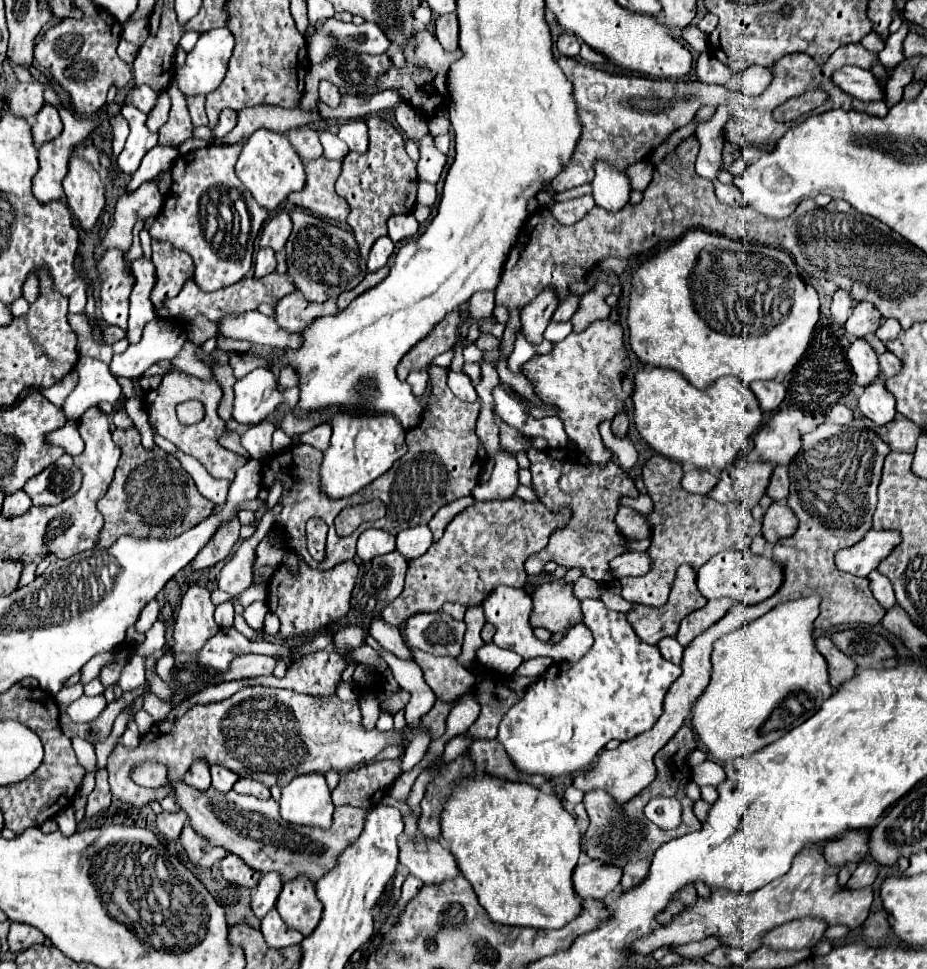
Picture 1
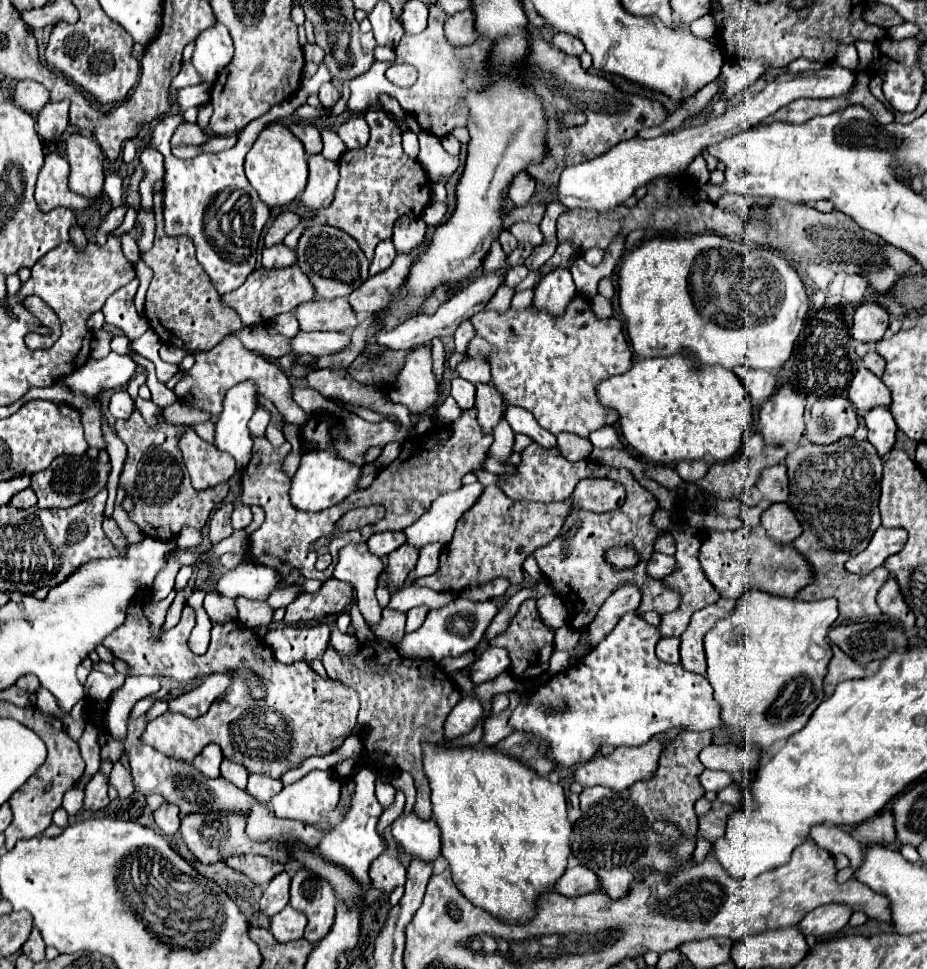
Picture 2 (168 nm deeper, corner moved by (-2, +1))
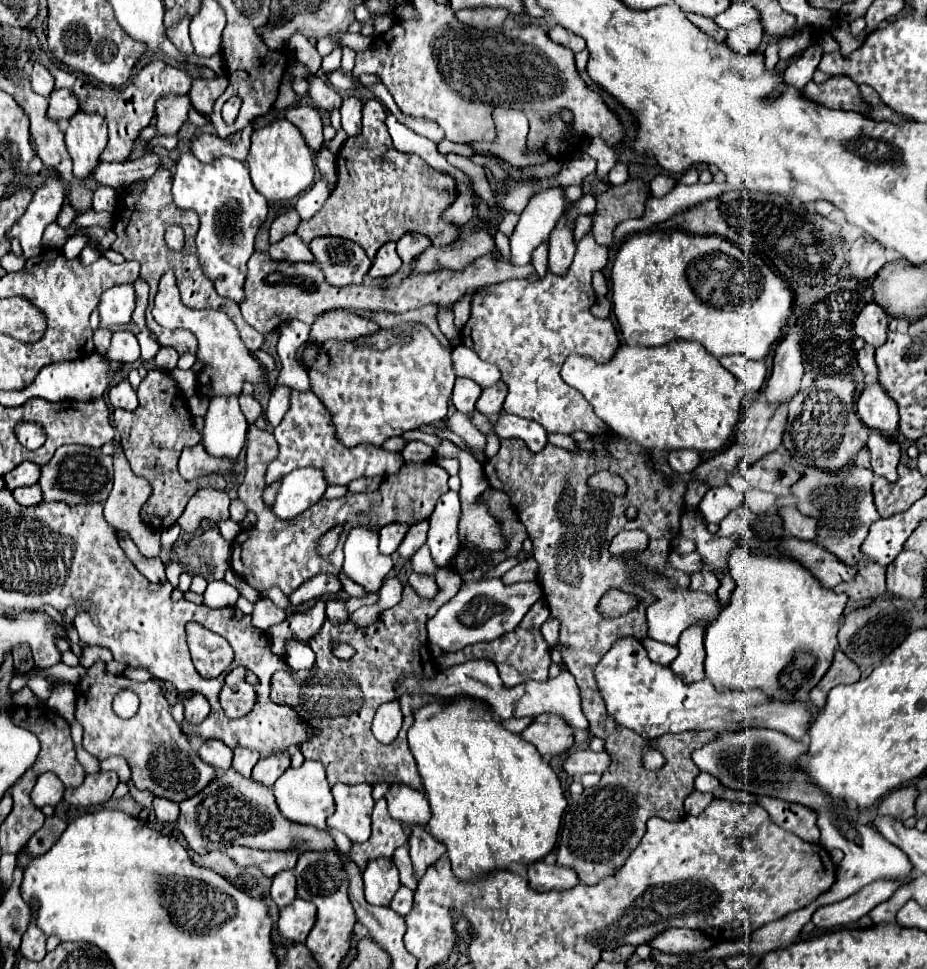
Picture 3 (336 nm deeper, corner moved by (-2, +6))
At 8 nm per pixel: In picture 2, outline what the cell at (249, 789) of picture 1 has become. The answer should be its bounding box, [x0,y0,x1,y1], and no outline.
[246,774,282,802]

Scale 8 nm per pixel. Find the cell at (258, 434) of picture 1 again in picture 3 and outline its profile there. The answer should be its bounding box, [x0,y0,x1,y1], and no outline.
[238,395,262,423]

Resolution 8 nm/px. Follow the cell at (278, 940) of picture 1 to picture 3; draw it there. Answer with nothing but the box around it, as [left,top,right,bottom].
[278,899,316,943]

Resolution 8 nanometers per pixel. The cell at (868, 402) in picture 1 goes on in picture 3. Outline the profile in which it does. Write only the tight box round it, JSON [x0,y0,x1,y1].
[866,431,900,483]

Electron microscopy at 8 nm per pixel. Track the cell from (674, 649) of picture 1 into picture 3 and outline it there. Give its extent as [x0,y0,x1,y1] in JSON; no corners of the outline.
[642,637,678,665]

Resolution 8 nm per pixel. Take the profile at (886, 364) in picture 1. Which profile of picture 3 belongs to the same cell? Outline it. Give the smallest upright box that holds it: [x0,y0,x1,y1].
[858,345,878,375]

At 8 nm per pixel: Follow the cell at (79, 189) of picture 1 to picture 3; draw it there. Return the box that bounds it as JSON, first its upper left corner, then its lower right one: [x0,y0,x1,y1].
[66,111,108,179]

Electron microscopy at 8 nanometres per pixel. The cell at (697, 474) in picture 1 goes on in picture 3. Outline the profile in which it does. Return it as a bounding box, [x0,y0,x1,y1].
[668,449,700,475]

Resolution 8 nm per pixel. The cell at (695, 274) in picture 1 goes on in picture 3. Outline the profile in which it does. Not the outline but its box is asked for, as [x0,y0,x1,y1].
[610,229,792,391]

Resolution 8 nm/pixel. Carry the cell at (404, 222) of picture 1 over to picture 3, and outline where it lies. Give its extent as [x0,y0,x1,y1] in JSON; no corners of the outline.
[398,233,430,267]

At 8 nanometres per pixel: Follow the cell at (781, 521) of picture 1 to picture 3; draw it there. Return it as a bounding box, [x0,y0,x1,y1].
[780,507,818,541]

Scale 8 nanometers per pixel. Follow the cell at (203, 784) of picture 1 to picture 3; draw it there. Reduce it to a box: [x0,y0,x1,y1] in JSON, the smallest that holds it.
[198,739,232,771]

